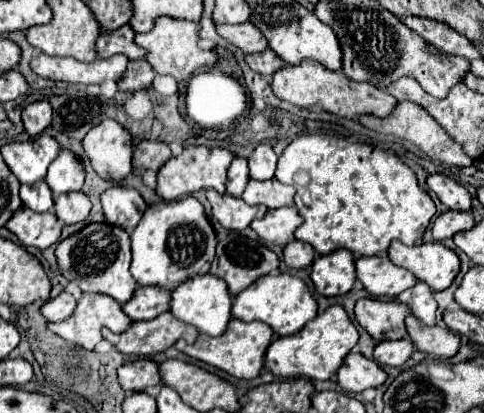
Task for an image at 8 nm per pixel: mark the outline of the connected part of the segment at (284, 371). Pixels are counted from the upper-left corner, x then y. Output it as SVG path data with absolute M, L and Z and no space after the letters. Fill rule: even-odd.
M333 305L321 315L317 315L311 323L307 323L299 333L289 337L277 337L265 355L265 367L275 377L305 377L305 379L317 379L327 381L337 369L341 367L347 353L357 345L359 333L355 325L349 321L345 309L341 305Z

